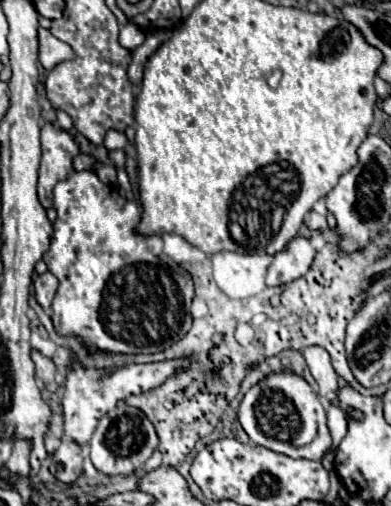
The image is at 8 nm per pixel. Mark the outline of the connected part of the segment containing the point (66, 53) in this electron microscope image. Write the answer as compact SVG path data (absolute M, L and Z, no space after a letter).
M39 28L39 62L45 70L53 70L59 62L71 60L73 50L69 44L57 40L49 30Z

